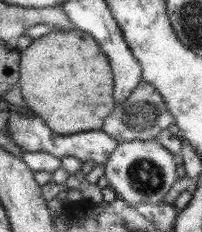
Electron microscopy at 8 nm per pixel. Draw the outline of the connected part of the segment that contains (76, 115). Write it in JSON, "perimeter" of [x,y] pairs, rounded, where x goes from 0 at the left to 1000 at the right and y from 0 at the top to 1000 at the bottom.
{"perimeter":[[[351,125],[332,134],[277,129],[272,138],[223,147],[223,155],[163,168],[144,198],[94,224],[104,233],[104,259],[89,267],[89,362],[104,379],[109,427],[139,461],[134,474],[153,487],[173,483],[173,491],[183,491],[183,500],[223,526],[228,543],[267,578],[322,586],[361,582],[391,569],[505,565],[500,534],[520,526],[530,500],[540,500],[540,483],[559,483],[559,448],[569,448],[569,440],[550,431],[550,379],[559,379],[564,362],[559,345],[550,345],[550,302],[540,302],[540,276],[530,276],[530,259],[540,254],[520,250],[520,228],[500,224],[490,207],[500,203],[470,181],[465,164],[450,164],[446,147],[381,125]]]}

